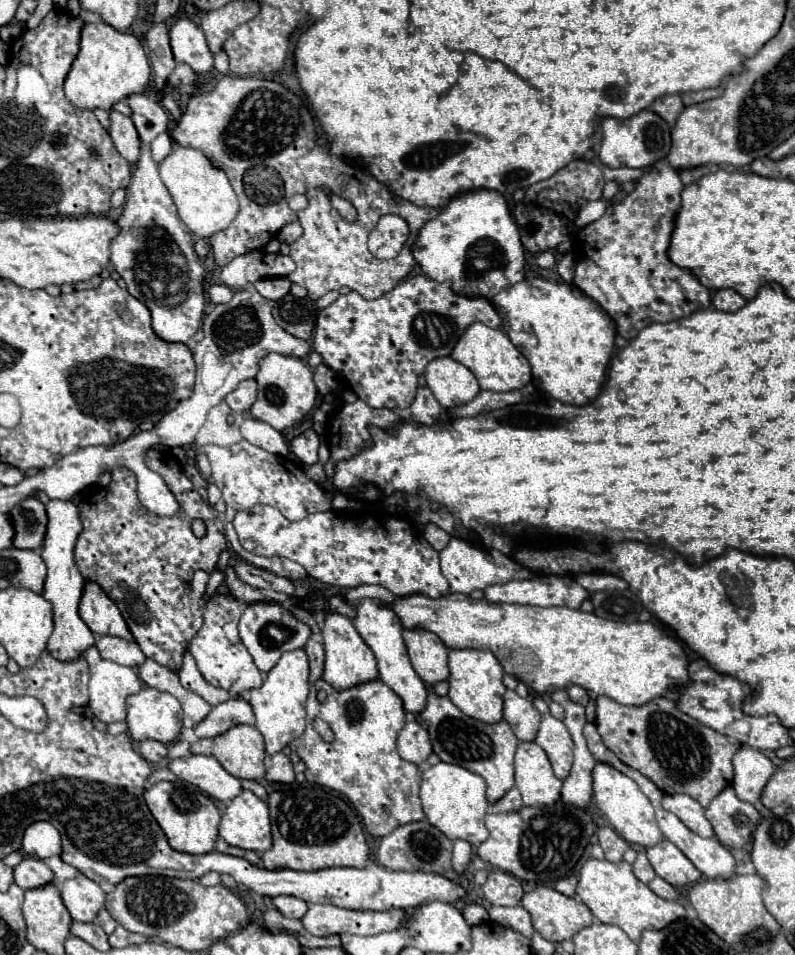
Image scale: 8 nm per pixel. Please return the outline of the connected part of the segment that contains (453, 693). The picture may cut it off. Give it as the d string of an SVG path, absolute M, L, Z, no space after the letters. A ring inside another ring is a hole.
M455 649L449 651L449 699L459 707L465 715L479 719L483 723L499 723L503 719L503 667L495 659L495 655L487 649Z

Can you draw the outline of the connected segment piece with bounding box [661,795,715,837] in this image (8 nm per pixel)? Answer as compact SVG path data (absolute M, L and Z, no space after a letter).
M665 795L661 801L661 807L665 811L671 811L673 815L677 815L681 819L681 823L687 825L693 833L697 833L701 837L715 835L711 829L711 823L705 819L703 807L689 795Z

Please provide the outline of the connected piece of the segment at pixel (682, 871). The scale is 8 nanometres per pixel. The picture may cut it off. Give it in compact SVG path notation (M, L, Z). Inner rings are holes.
M661 841L655 847L649 847L647 857L655 873L673 887L683 887L701 879L701 873L671 841Z

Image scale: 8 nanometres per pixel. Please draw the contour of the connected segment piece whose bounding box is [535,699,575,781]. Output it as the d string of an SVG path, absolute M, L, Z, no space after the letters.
M537 699L535 705L541 711L541 727L535 737L535 743L545 749L547 757L551 759L555 777L563 781L571 771L571 759L573 759L573 747L575 747L573 739L567 727L563 725L563 721L555 719L541 699Z

